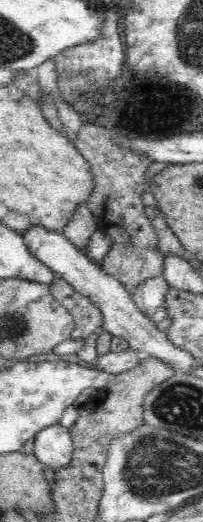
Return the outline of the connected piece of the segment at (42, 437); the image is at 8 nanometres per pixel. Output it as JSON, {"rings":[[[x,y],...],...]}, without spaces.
{"rings":[[[60,423],[42,429],[34,441],[34,454],[38,461],[52,469],[68,469],[72,465],[73,439],[71,430]]]}

